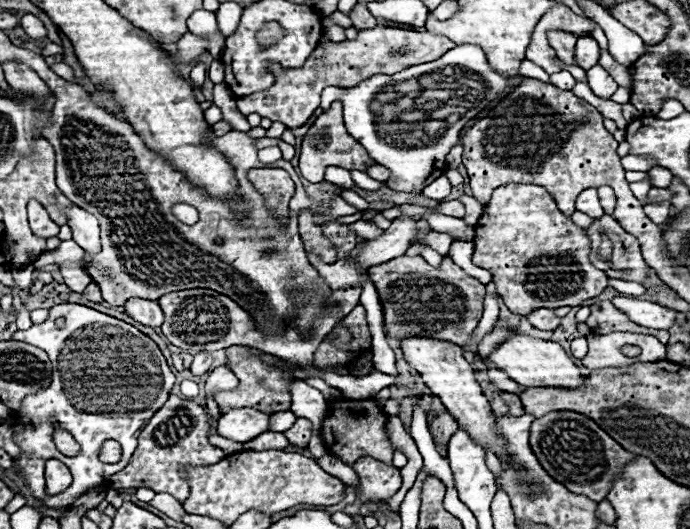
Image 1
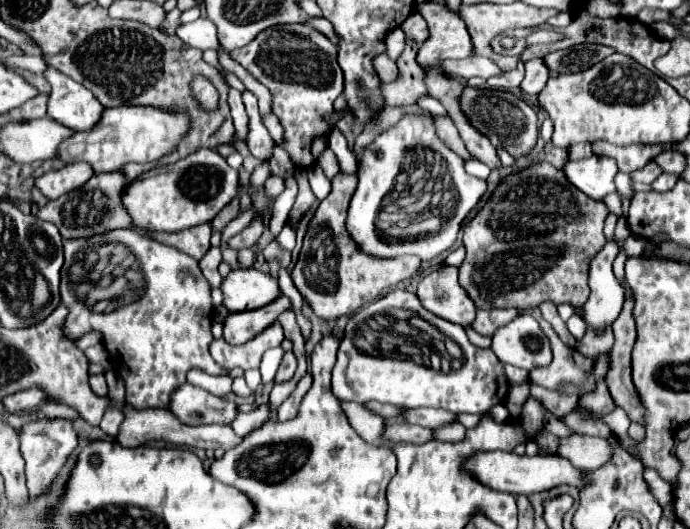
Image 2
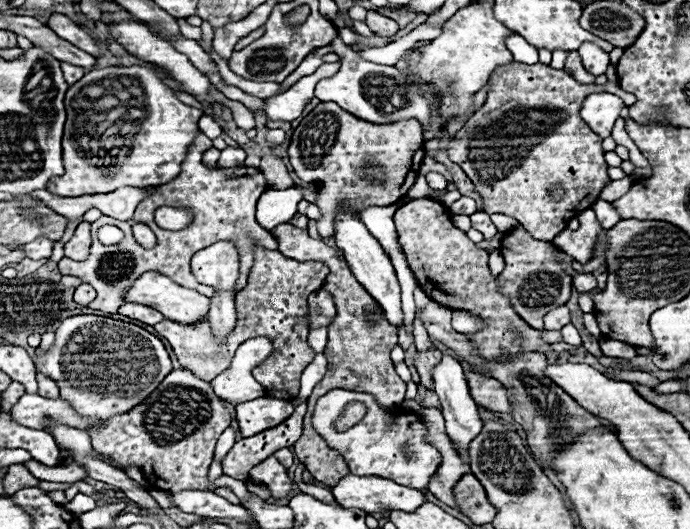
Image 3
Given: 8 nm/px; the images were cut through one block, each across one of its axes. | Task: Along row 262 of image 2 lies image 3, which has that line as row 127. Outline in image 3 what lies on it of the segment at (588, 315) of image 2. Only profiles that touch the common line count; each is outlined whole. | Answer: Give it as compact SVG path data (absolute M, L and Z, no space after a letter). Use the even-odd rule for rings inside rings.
M590 94L580 108L580 116L594 132L598 132L598 136L608 138L614 122L620 118L622 108L624 102L614 94Z

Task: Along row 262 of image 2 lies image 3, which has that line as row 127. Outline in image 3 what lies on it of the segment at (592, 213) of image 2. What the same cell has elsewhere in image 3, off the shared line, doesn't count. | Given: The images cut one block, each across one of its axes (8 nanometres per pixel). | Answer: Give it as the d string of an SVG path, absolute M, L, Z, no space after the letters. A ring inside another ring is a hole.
M518 62L502 66L490 76L490 90L484 106L472 114L472 118L456 136L450 138L446 148L448 158L456 162L474 182L476 190L484 198L486 214L506 214L510 218L516 218L532 238L550 242L566 228L566 224L574 216L590 208L594 200L598 200L600 188L610 182L606 174L608 164L602 160L602 138L586 126L586 122L578 116L578 110L582 106L582 100L586 100L586 96L590 96L592 92L612 92L612 88L618 88L618 84L578 84L564 70L556 70L540 62L532 66ZM558 184L562 184L564 196L560 200L554 200L550 188ZM482 186L498 186L498 192Z

